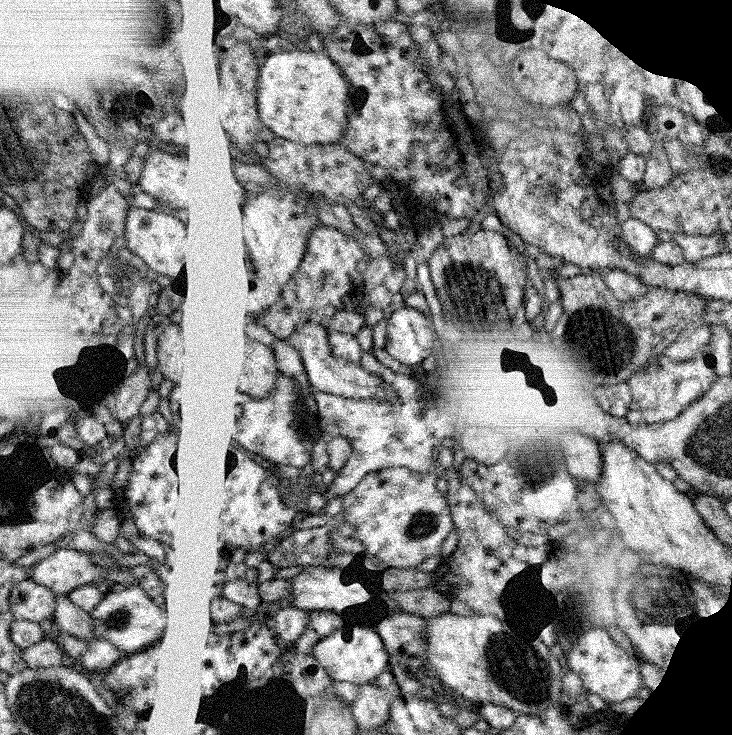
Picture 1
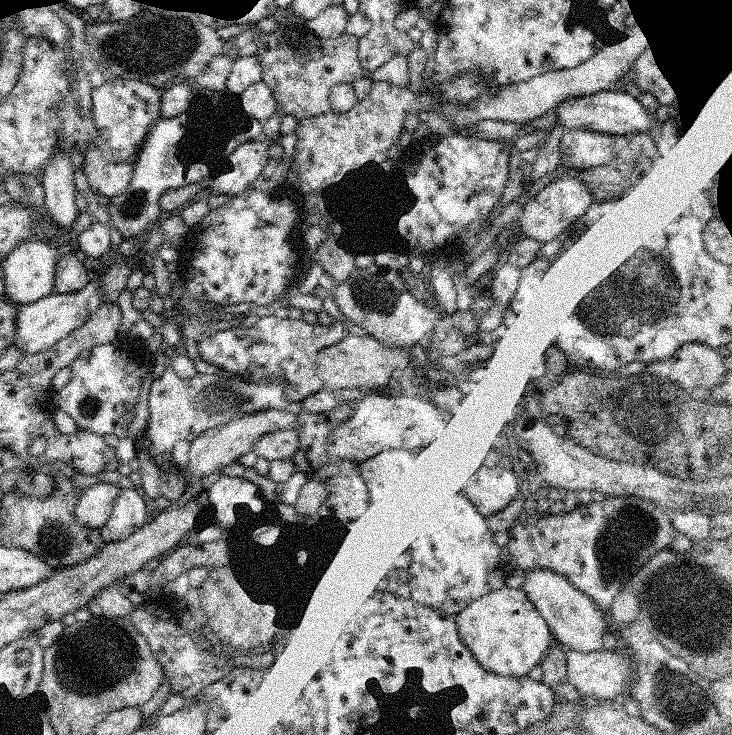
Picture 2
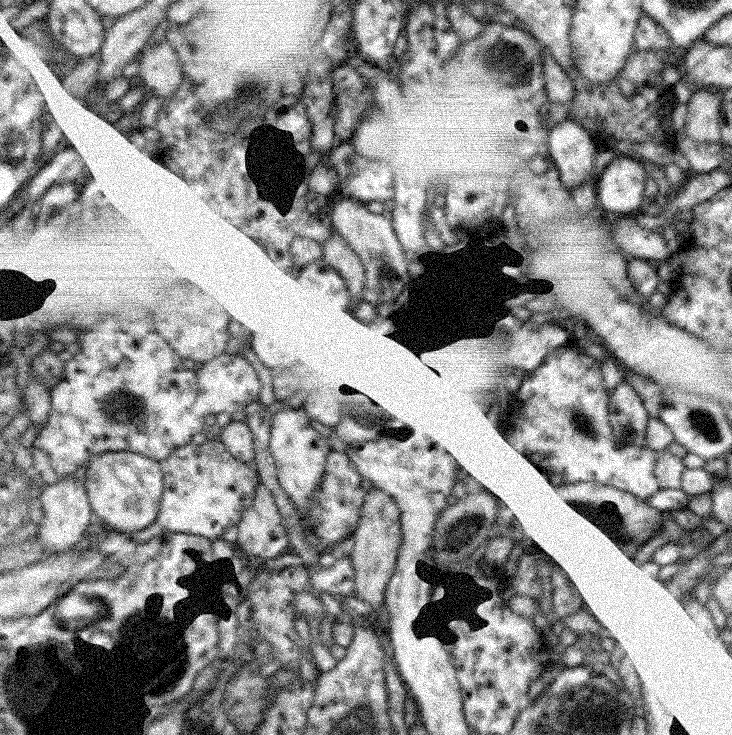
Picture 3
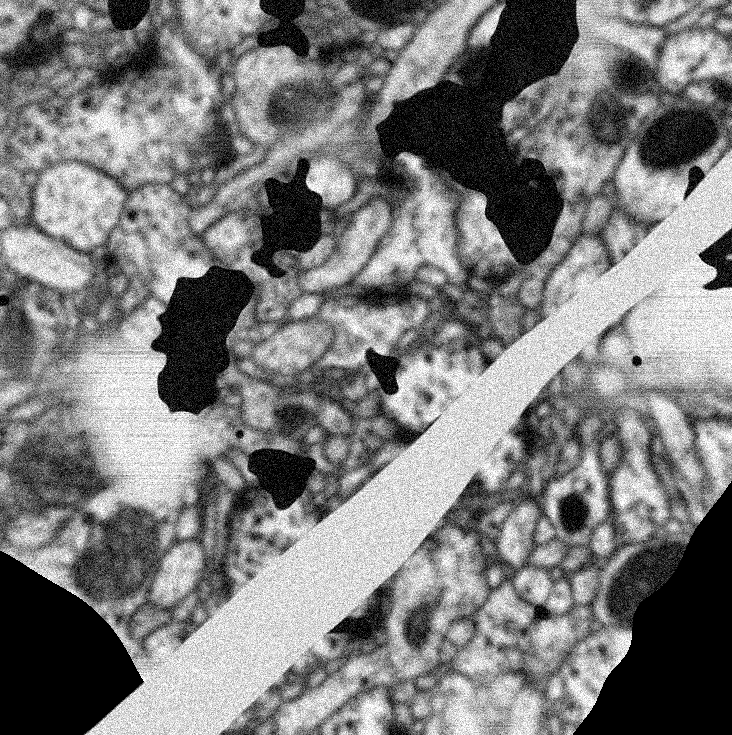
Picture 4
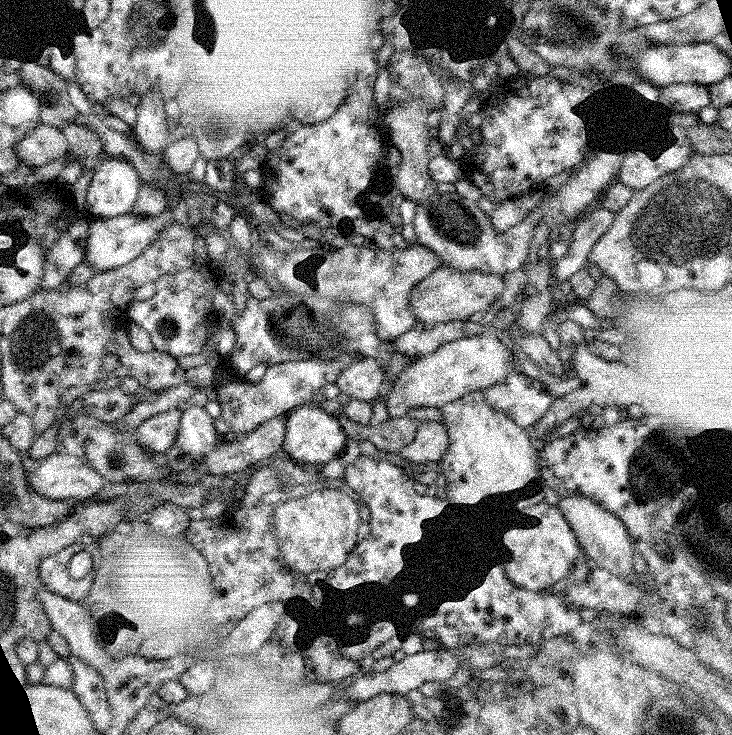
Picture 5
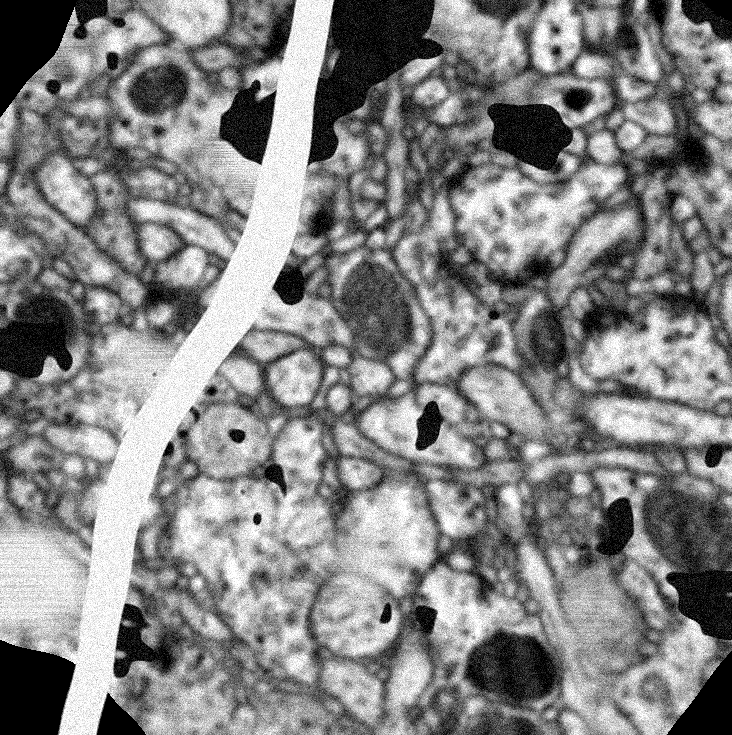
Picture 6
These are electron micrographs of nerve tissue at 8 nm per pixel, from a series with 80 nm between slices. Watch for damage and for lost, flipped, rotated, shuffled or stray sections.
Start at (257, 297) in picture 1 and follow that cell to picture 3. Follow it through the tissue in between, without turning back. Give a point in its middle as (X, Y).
(207, 488)

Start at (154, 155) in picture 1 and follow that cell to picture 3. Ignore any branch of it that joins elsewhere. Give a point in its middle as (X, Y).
(263, 533)

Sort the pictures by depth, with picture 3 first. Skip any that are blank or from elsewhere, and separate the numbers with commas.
3, 6, 5, 2, 4, 1

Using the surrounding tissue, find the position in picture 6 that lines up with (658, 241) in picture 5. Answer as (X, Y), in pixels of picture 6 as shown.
(662, 517)

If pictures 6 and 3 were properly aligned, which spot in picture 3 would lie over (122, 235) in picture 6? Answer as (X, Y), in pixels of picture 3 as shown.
(365, 110)

